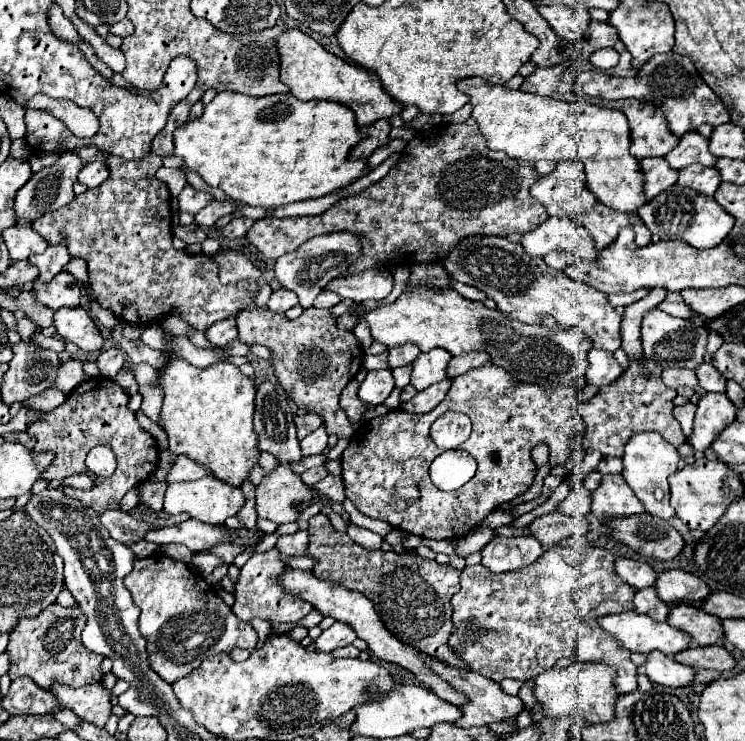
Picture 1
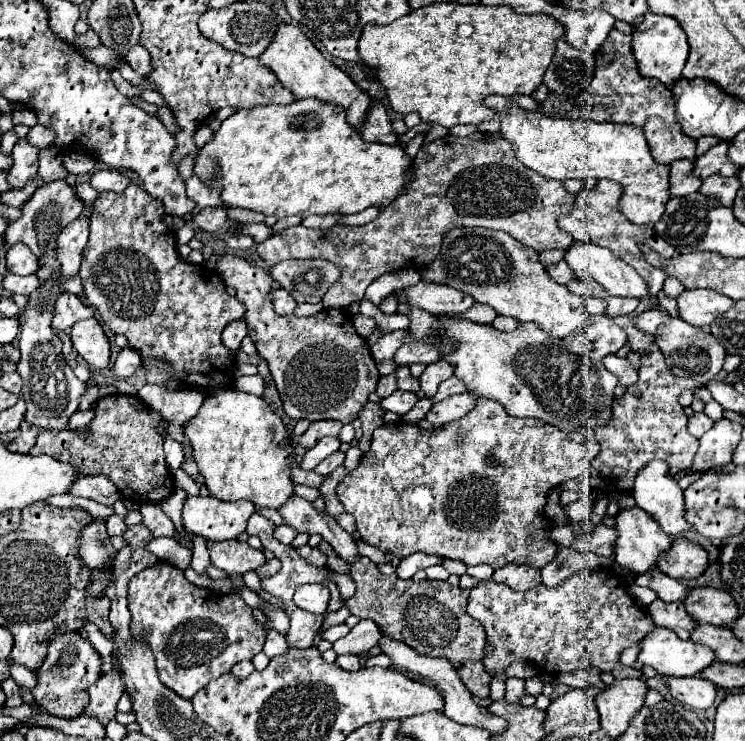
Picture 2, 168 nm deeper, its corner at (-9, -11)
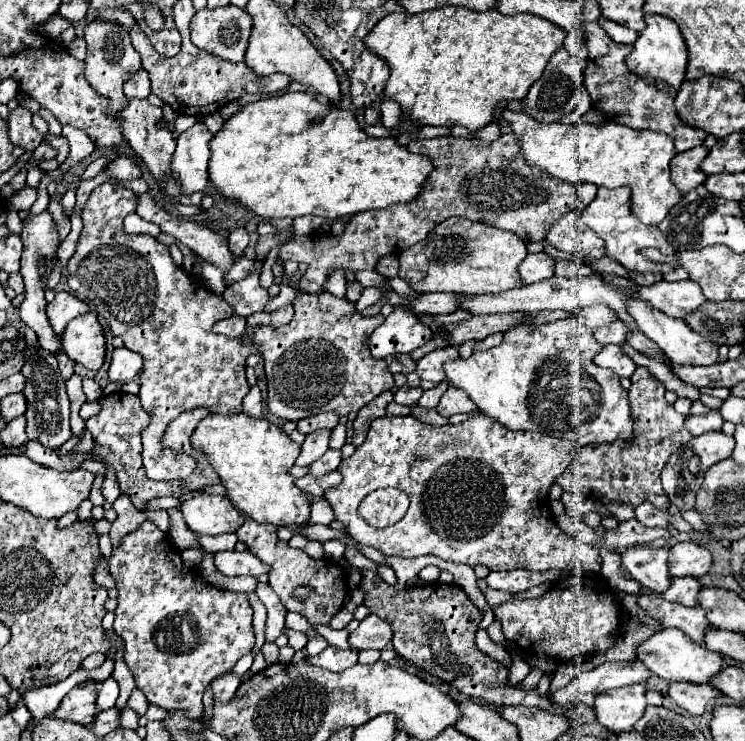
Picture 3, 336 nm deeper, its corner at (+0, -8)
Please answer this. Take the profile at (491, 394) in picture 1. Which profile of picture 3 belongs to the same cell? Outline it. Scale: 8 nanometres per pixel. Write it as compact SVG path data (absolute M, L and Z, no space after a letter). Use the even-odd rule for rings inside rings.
M474 414L458 426L430 426L414 416L384 416L372 422L362 446L338 466L342 484L326 492L326 500L334 508L336 520L346 524L348 534L362 546L372 546L386 556L416 558L434 554L442 560L464 562L468 566L484 564L490 570L526 568L536 572L568 570L574 560L582 560L580 542L564 534L552 512L548 488L576 456L574 444L544 436L538 432L512 432L506 426L490 420L486 414ZM382 486L396 486L410 498L406 516L388 528L372 528L358 516L362 498Z

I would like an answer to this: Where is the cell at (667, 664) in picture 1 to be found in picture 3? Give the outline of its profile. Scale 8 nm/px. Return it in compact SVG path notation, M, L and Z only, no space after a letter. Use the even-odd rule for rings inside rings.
M670 684L670 698L680 706L680 708L684 708L688 714L692 714L692 716L702 716L704 714L704 710L706 710L706 706L714 700L714 698L720 698L722 694L714 688L714 686L694 686L694 684Z

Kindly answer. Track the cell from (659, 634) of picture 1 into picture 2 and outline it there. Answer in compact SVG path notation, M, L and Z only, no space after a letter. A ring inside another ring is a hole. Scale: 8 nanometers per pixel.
M655 627L637 645L637 663L641 667L653 667L659 675L691 677L715 661L711 649L691 641L681 641L673 631L665 627Z

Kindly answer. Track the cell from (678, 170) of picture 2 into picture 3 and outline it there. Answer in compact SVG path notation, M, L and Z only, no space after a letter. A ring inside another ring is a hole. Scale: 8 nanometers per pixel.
M696 146L692 150L686 150L682 154L676 154L674 160L670 162L672 168L672 180L674 184L678 184L678 190L682 194L698 188L700 184L704 184L704 180L708 178L702 170L700 164L702 160L708 156L708 148L706 146Z

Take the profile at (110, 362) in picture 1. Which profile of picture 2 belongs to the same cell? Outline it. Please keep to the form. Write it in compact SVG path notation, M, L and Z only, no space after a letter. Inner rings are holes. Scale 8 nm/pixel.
M125 347L119 355L117 355L117 359L115 359L115 363L113 363L113 371L115 371L115 375L117 377L129 377L129 375L133 375L135 373L135 369L141 365L141 355L139 355L139 351L135 351L133 347Z

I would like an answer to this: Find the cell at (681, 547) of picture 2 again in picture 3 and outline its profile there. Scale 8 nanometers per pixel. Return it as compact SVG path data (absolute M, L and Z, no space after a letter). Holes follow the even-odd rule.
M680 542L670 548L668 556L672 576L694 576L700 578L708 574L712 566L712 554L694 542Z

